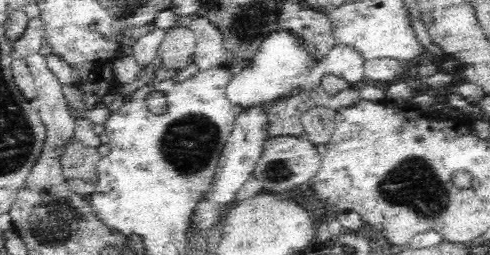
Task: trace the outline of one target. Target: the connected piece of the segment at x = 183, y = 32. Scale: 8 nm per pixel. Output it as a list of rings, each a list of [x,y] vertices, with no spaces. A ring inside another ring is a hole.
[[[189,26],[173,27],[168,30],[160,43],[158,55],[162,58],[163,68],[179,67],[191,59],[194,53],[195,35]]]

